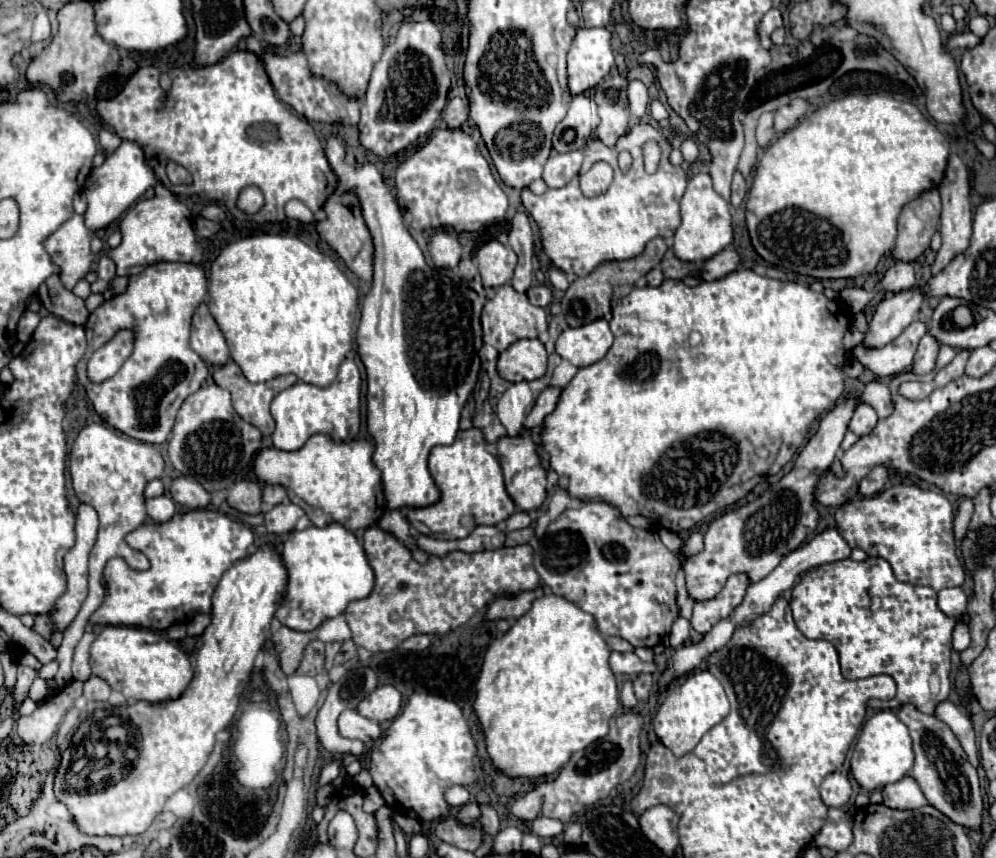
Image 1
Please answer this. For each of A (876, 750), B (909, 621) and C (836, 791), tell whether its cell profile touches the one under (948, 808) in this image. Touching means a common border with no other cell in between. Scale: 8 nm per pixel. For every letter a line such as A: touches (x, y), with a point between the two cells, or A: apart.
A: touches (909, 737)
B: touches (916, 708)
C: apart

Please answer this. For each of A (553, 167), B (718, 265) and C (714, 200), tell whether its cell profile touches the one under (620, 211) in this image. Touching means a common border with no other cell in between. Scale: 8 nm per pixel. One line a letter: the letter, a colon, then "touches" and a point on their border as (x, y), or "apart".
A: touches (564, 185)
B: apart
C: touches (679, 206)

